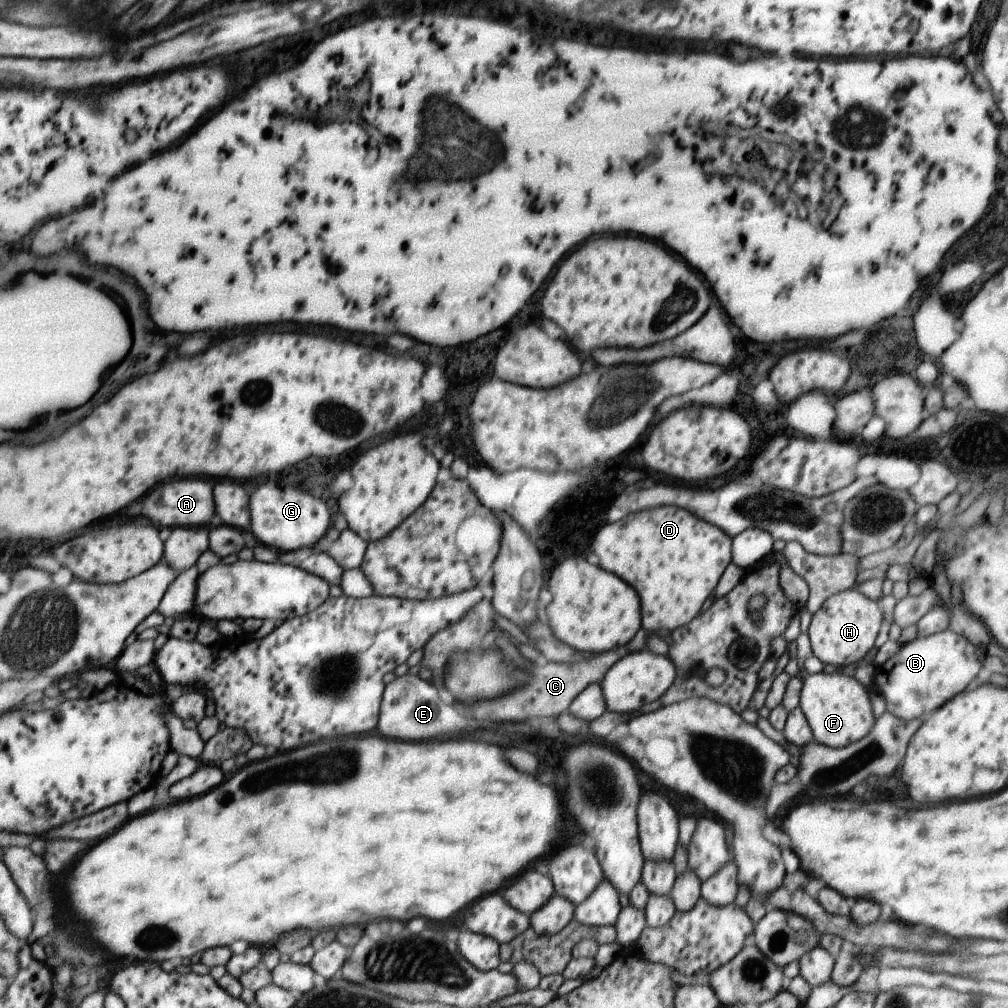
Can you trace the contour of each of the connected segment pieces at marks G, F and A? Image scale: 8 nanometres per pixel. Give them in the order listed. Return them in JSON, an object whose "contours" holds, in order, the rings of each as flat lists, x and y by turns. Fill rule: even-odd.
{"contours":[[[267,482,259,486,251,500,251,518,253,532,271,548,279,548,283,552,310,548,328,533,331,526,331,512,325,503,325,497,315,498,309,492,297,488,281,488,275,482]],[[834,670,806,674,802,678,798,707,813,730,813,741,823,746,845,748,869,735,874,728,865,688,850,675,837,674]],[[173,480,171,486,167,484,165,490,159,492,159,488,155,488,155,492,149,492,145,496,145,508,143,514,153,522,154,525,169,527,174,529,177,527,212,527,217,522,215,510,215,490,213,484,205,482,205,480],[159,496,161,496,161,518,159,518]]]}

